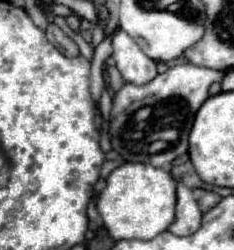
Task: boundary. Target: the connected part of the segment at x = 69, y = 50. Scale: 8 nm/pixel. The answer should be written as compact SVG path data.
M48 24L48 28L46 28L46 36L48 36L48 40L64 54L64 56L78 56L80 52L78 52L78 46L74 44L74 40L72 38L68 38L56 24Z

